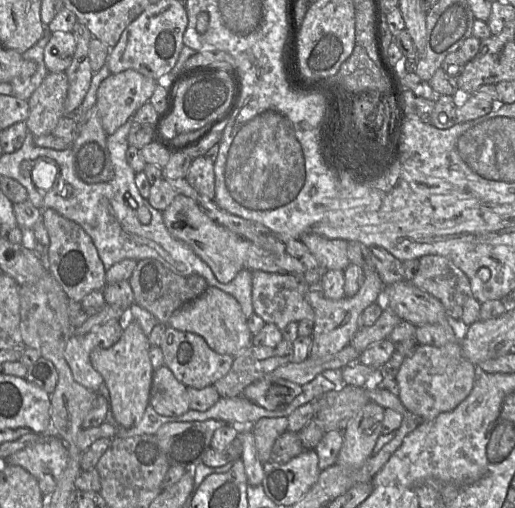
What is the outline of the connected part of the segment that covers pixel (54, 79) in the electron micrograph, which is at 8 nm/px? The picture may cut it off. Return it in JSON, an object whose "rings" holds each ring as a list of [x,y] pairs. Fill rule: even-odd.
{"rings":[[[50,72],[28,100],[26,122],[34,136],[51,134],[64,115],[68,79],[65,72]]]}

